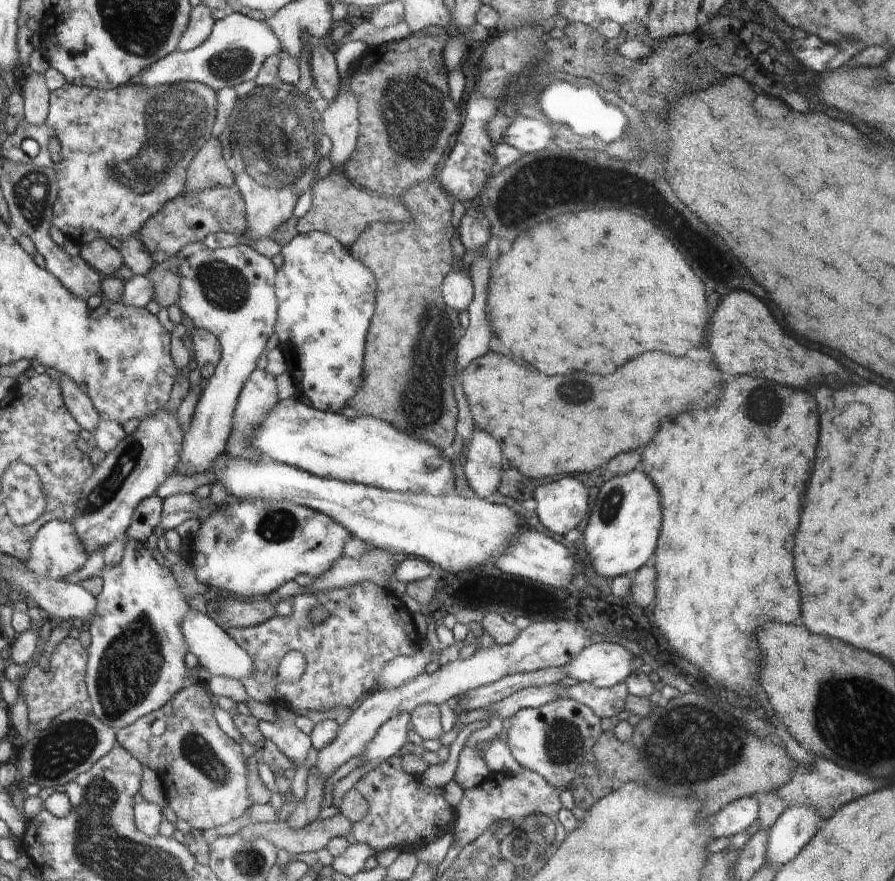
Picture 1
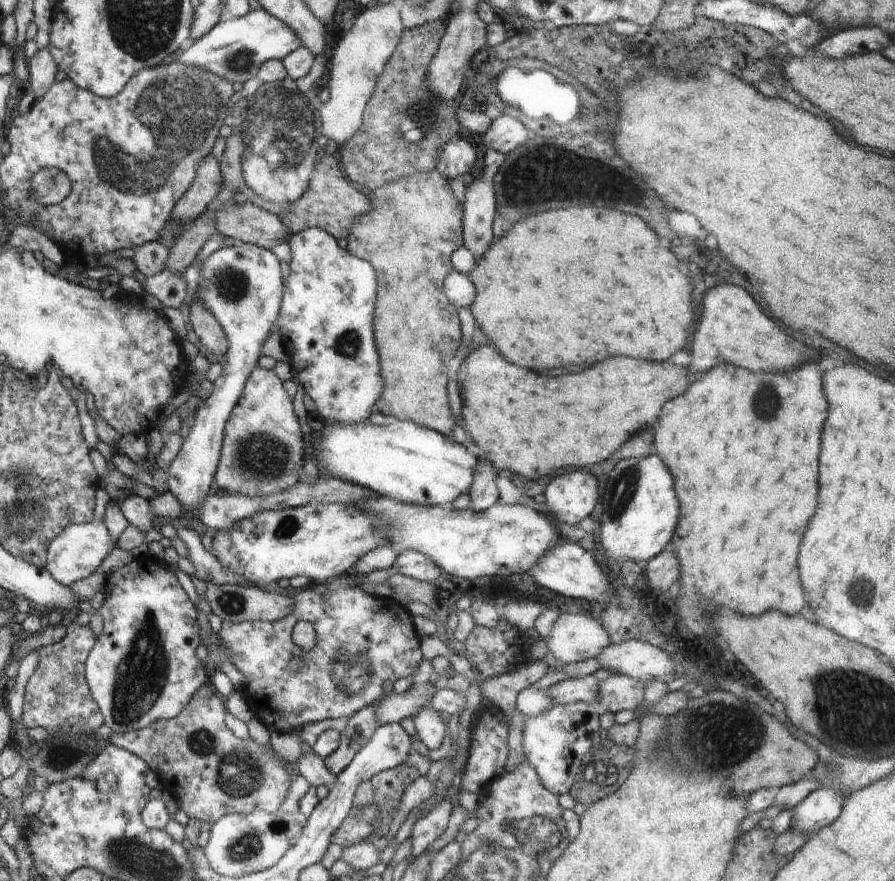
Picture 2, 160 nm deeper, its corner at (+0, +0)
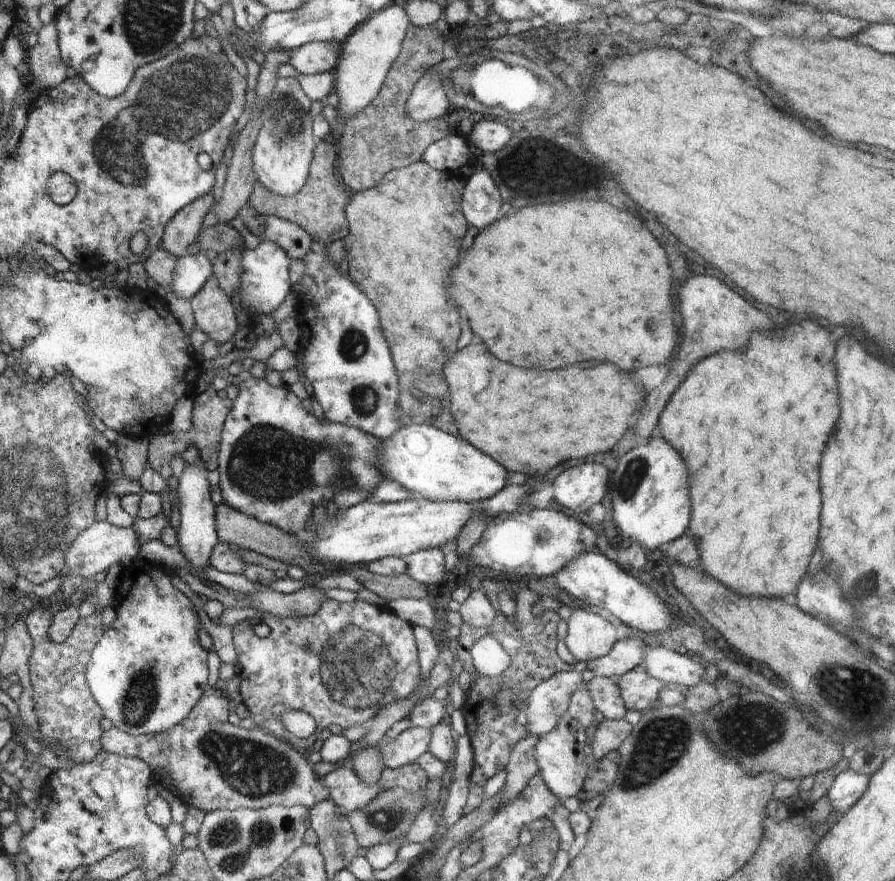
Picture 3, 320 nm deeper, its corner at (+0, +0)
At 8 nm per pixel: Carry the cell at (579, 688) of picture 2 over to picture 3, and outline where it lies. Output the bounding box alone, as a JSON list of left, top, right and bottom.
[586,677,627,719]

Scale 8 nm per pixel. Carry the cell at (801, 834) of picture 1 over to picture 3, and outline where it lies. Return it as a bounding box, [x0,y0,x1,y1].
[826,766,873,814]

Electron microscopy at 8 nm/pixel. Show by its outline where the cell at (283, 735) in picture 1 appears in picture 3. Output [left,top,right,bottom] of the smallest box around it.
[323,766,384,814]

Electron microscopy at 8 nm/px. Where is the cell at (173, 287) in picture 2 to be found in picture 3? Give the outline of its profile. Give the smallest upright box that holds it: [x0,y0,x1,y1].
[169,252,215,298]

